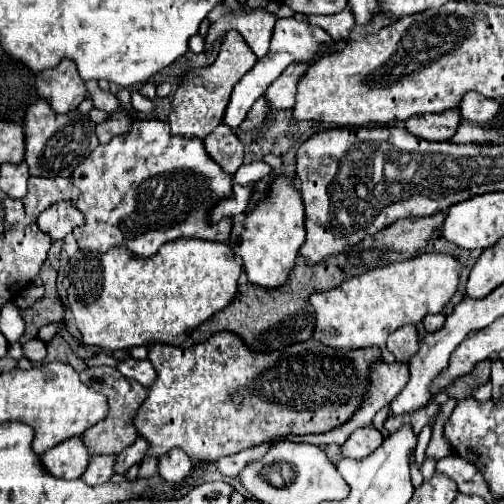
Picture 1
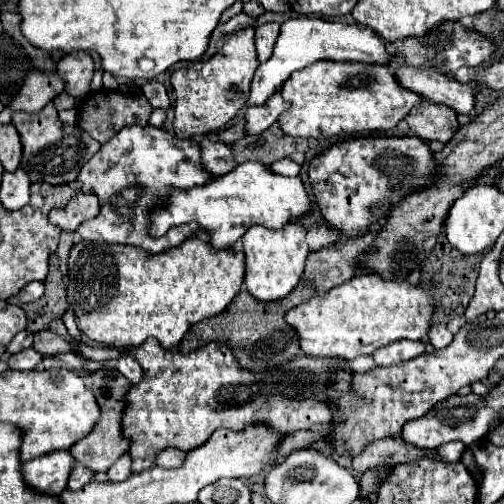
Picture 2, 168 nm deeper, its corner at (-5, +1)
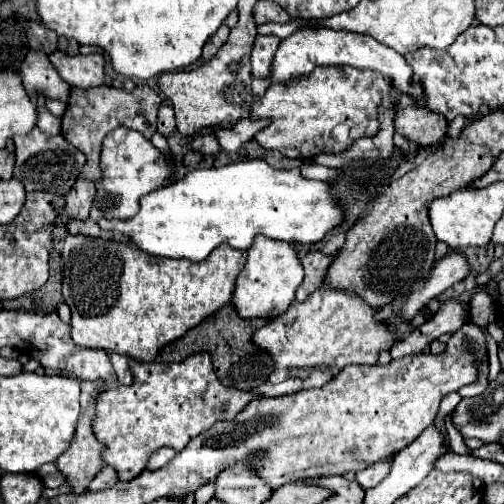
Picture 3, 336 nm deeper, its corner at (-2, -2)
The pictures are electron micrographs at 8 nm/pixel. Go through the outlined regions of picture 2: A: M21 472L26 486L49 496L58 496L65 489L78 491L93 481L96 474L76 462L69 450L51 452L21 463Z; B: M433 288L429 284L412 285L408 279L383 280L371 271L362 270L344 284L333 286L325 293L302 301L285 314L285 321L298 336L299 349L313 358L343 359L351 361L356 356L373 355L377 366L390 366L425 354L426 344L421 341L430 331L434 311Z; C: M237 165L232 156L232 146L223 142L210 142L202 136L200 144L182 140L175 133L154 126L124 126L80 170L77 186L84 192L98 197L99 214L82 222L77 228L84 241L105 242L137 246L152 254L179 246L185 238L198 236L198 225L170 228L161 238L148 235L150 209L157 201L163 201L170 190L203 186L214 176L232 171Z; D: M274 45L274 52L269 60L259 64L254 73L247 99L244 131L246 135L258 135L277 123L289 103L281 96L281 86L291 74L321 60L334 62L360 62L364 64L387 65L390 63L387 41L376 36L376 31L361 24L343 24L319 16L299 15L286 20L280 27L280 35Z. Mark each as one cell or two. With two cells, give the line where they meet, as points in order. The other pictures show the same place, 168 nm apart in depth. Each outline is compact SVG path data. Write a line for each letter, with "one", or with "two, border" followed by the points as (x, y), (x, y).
A: two, border (75, 461), (67, 477), (67, 488)
B: two, border (420, 340), (406, 338), (394, 340), (388, 345), (383, 345), (372, 354)
C: two, border (199, 144), (199, 163), (213, 176)
D: two, border (279, 90), (263, 104), (248, 106)

